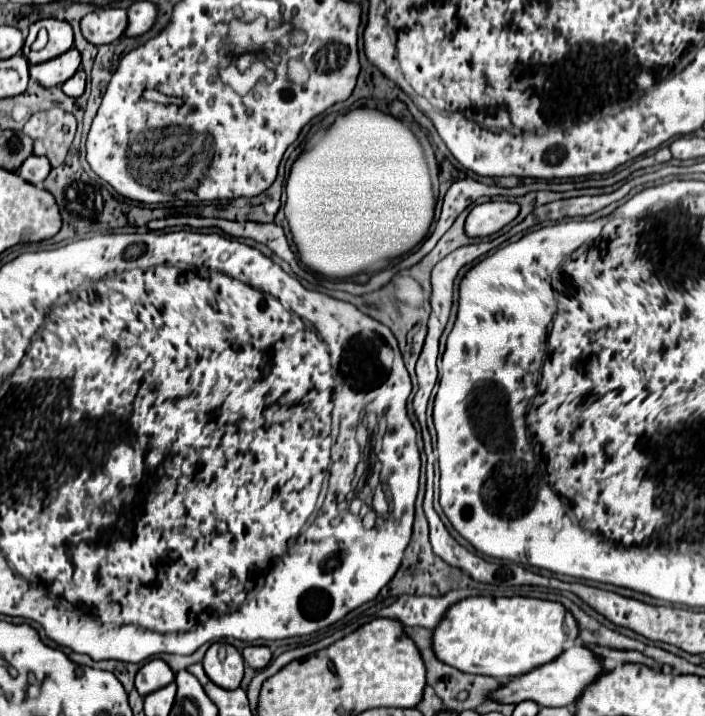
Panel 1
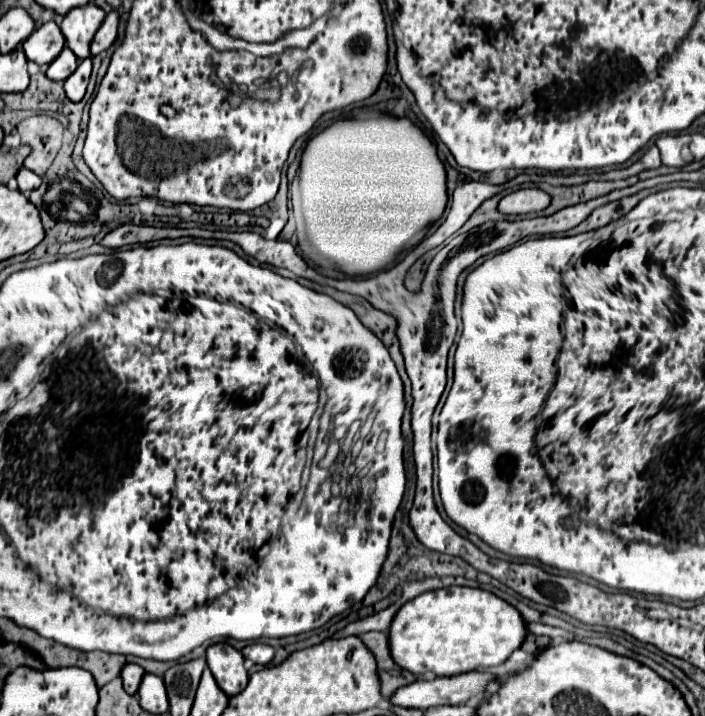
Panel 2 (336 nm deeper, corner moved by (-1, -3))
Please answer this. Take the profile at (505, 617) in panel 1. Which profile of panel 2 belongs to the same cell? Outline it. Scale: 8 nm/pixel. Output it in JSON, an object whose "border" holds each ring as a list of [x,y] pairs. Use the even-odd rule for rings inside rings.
{"border":[[[450,586],[432,590],[406,602],[390,626],[390,652],[396,664],[412,674],[434,672],[436,676],[456,676],[476,668],[504,664],[528,636],[526,620],[520,612],[480,588]]]}

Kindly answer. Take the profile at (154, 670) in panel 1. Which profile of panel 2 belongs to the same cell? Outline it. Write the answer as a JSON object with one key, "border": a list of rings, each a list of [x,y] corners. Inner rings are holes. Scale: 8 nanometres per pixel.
{"border":[[[126,664],[126,666],[124,666],[122,680],[124,680],[124,688],[126,688],[128,694],[136,694],[136,692],[138,692],[144,674],[146,674],[146,672],[144,672],[138,664]]]}

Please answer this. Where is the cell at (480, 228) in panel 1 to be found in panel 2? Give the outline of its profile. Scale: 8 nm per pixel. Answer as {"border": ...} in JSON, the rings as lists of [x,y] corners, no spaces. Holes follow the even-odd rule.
{"border":[[[526,188],[518,190],[514,194],[504,196],[498,202],[498,212],[516,216],[516,214],[530,214],[530,212],[540,212],[550,204],[550,196],[538,188]]]}

